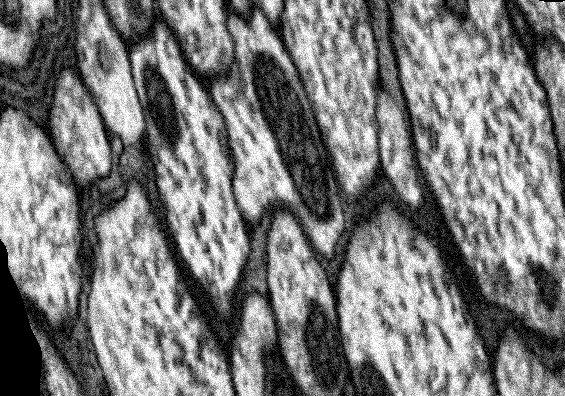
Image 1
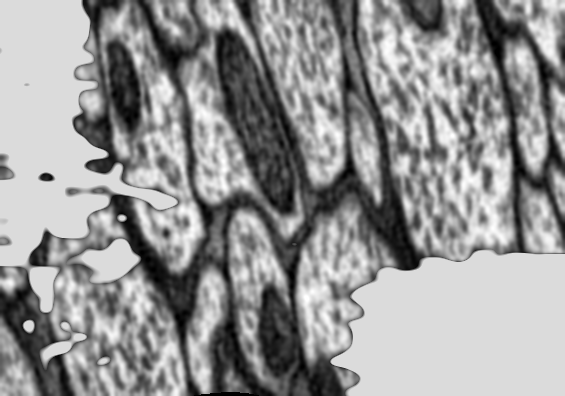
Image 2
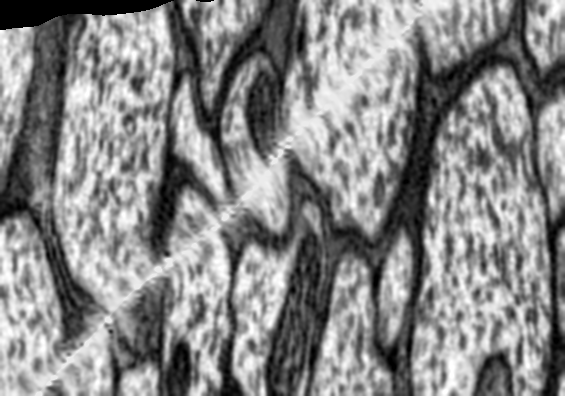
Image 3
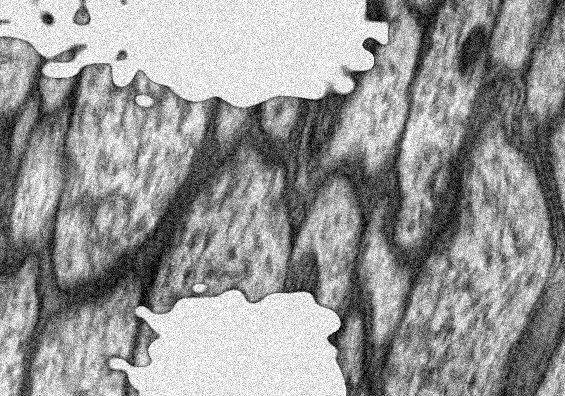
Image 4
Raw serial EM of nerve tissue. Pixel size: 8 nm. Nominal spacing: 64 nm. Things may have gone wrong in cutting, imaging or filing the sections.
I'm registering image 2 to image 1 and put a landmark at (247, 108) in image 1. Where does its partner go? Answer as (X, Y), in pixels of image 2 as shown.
(209, 102)

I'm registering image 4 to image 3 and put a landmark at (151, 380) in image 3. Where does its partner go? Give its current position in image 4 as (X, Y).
(500, 57)

